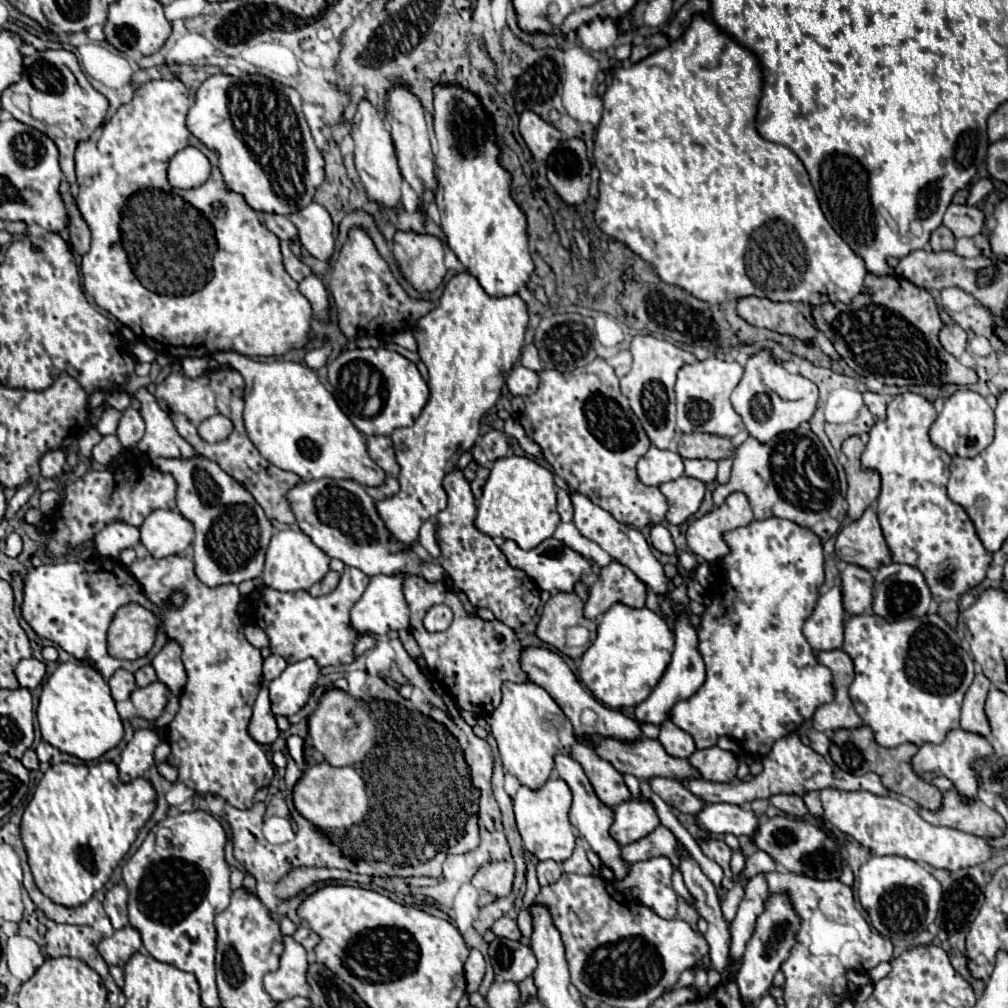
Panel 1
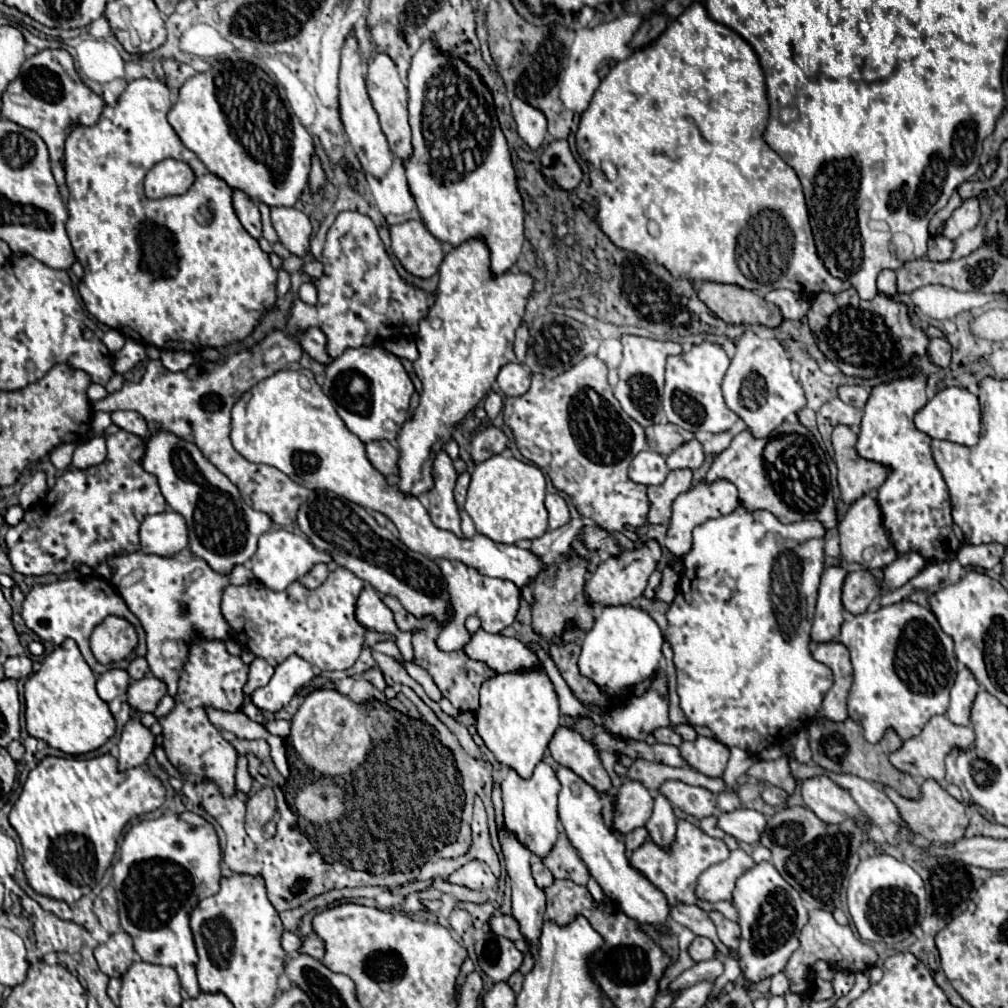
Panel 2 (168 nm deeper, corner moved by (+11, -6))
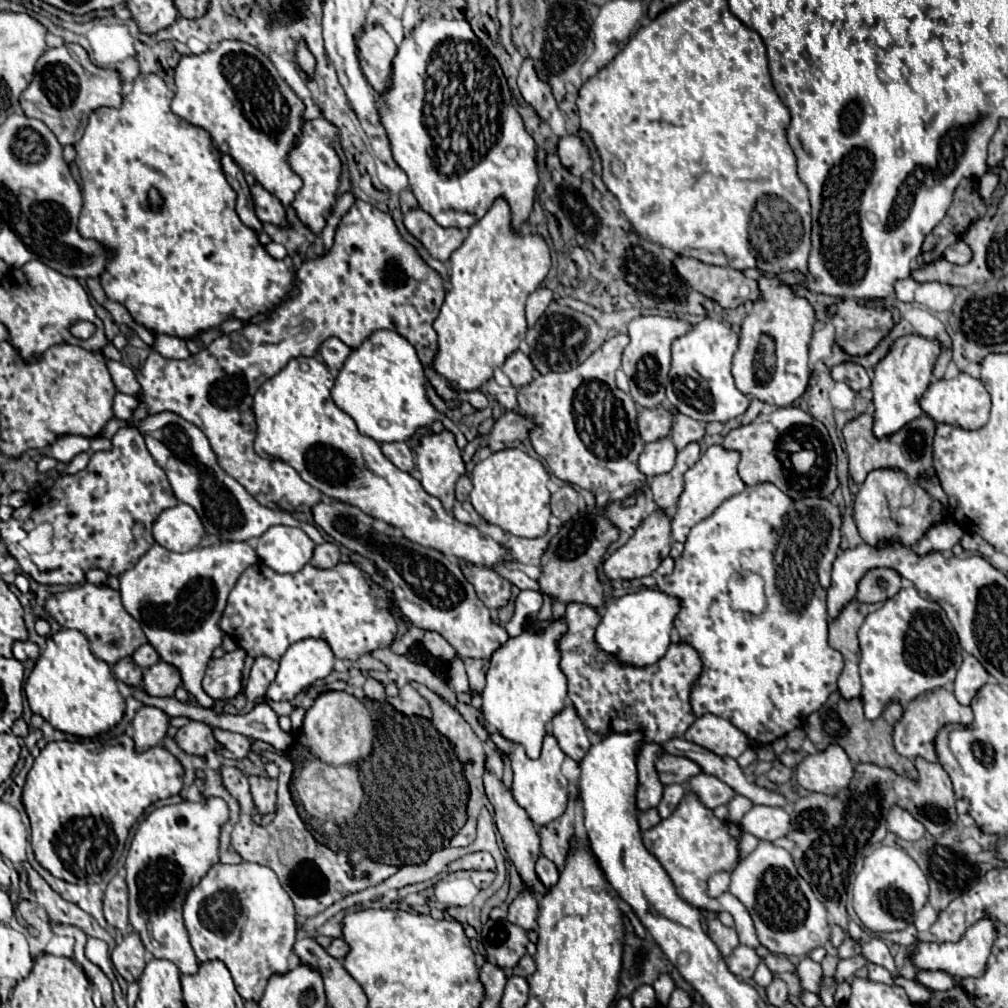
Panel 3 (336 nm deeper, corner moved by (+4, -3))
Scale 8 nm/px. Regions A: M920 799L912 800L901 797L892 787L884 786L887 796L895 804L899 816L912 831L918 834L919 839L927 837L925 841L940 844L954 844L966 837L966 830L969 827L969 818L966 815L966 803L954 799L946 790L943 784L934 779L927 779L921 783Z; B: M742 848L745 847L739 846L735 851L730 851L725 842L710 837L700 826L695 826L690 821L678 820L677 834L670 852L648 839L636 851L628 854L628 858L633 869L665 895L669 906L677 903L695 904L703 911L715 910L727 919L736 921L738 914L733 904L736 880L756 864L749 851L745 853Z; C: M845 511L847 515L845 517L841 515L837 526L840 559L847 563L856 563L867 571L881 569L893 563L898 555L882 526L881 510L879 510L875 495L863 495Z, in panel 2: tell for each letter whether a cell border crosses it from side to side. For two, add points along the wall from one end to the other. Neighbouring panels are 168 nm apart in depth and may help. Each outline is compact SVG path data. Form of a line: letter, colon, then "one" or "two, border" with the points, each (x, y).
A: one
B: two, border (730, 851), (726, 858), (711, 864), (698, 877), (695, 893), (710, 902), (732, 903)
C: one

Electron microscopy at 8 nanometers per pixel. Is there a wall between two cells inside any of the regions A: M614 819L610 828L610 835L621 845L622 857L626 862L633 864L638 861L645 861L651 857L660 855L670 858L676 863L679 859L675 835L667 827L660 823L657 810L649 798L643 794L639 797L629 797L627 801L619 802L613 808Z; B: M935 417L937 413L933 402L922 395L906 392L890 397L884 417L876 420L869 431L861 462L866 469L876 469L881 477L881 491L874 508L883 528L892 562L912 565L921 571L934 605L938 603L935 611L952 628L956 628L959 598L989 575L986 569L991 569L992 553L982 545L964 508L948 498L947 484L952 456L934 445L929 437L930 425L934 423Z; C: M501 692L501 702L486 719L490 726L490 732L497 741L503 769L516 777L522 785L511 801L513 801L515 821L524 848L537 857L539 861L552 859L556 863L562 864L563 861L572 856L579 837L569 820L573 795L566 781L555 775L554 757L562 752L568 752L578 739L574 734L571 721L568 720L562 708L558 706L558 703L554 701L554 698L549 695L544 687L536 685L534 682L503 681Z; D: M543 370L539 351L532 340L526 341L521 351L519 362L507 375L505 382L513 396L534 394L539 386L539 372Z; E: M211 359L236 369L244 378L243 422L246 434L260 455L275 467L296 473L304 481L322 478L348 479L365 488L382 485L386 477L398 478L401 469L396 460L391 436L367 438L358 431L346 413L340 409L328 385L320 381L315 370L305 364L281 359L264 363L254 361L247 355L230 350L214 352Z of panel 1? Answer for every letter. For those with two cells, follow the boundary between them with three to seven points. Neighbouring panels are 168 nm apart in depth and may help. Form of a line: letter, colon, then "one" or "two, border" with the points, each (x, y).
A: two, border (661, 824), (658, 824), (644, 836), (621, 846)
B: one
C: two, border (554, 776), (549, 777), (536, 788), (531, 788), (525, 784), (522, 785)
D: two, border (519, 362), (529, 368), (538, 373)
E: two, border (367, 438), (367, 453), (387, 476)

